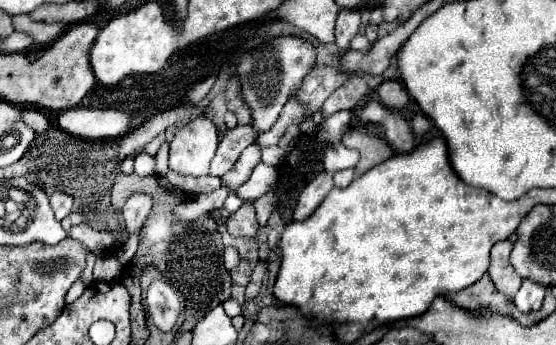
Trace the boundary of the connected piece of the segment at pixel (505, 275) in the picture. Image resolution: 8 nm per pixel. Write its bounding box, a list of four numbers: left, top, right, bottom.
[489,240,521,296]

